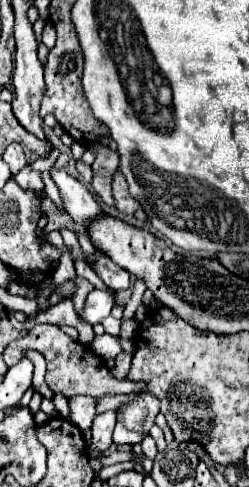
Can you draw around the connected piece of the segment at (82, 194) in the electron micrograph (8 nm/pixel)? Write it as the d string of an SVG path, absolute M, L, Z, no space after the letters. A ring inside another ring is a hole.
M59 170L59 172L51 172L55 184L59 186L61 192L61 200L63 200L63 208L67 210L67 214L77 222L77 224L87 224L91 220L97 220L103 210L97 204L95 196L87 190L85 184L81 184L79 180L71 178L67 172Z

